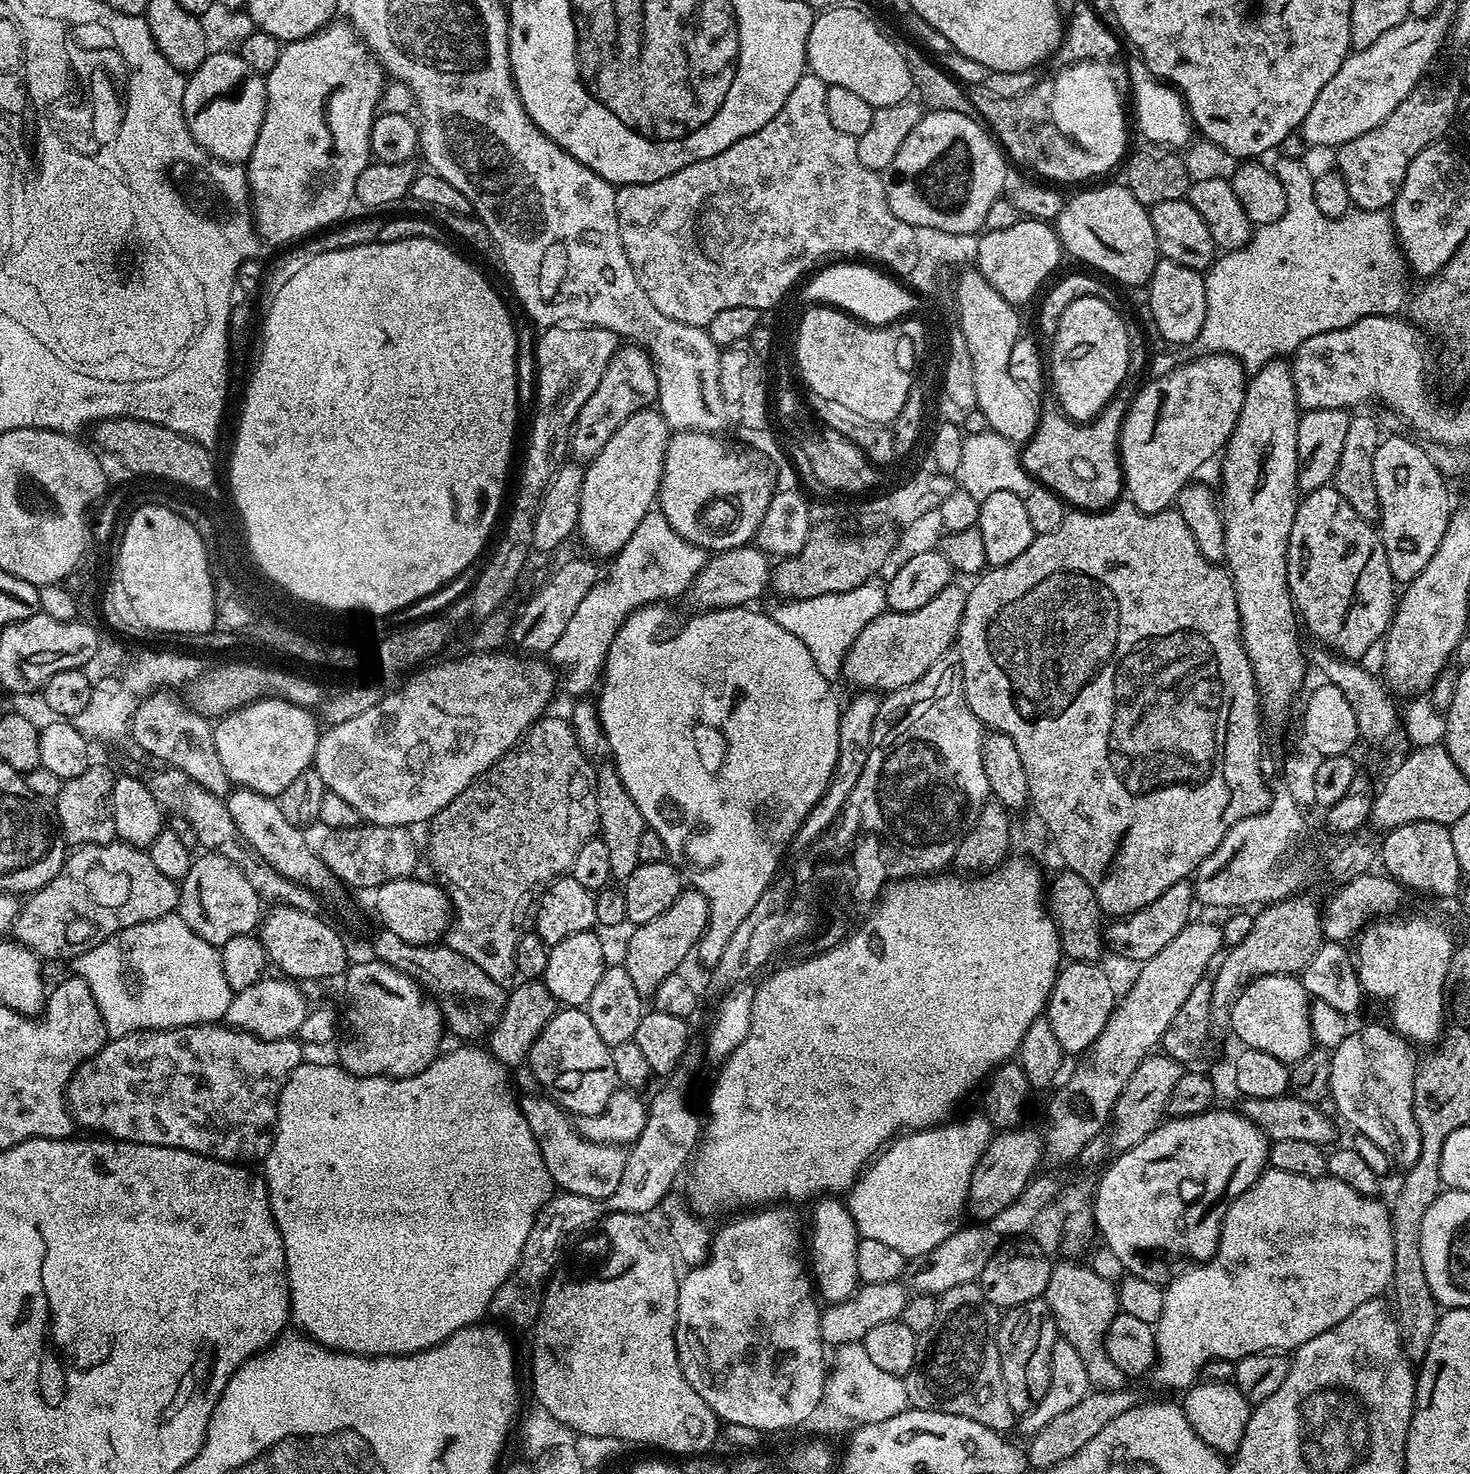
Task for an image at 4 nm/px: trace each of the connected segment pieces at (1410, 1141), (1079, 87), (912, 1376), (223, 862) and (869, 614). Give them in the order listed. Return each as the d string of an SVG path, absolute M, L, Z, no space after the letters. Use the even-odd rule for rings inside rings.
M1368 1024L1349 1031L1348 1036L1333 1049L1331 1058L1331 1103L1334 1102L1343 1120L1354 1128L1355 1133L1377 1143L1386 1152L1389 1161L1402 1170L1412 1168L1421 1150L1421 1132L1413 1118L1414 1078L1418 1071L1418 1060L1415 1060L1412 1051L1413 1047L1391 1027Z
M1081 59L1070 64L1072 65L1069 68L1062 69L1057 76L1038 81L1021 96L995 96L988 86L972 86L967 89L975 115L987 125L1003 151L1013 161L1016 159L1018 163L1033 168L1038 175L1045 176L1040 178L1057 185L1076 184L1079 180L1090 179L1091 176L1104 176L1120 159L1121 163L1129 151L1130 120L1129 117L1128 120L1124 117L1126 104L1125 101L1124 104L1120 101L1120 92L1116 89L1111 74L1103 68L1105 65L1091 59Z
M979 1283L954 1286L940 1293L938 1318L926 1334L918 1337L914 1366L903 1376L913 1409L960 1415L1001 1434L1008 1434L1011 1428L1013 1431L1018 1414L1006 1398L996 1345L1001 1315L1001 1309L989 1302Z
M205 851L193 859L190 870L179 881L180 902L178 914L202 938L211 944L222 946L235 936L255 933L262 918L262 899L250 886L239 867L216 851Z
M869 582L854 586L849 592L838 594L822 594L818 598L805 600L789 600L780 602L776 609L770 612L774 622L782 626L782 630L790 630L806 650L810 650L810 658L818 666L818 670L828 681L835 681L835 676L841 675L844 659L854 642L854 638L874 618L886 611L886 588L883 583Z

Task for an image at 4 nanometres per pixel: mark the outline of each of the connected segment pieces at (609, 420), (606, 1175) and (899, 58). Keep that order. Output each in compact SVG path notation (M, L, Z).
M635 342L625 345L625 348L624 345L617 347L606 374L602 374L602 382L598 382L598 390L594 390L594 394L586 398L586 406L578 410L578 418L572 424L572 435L568 437L568 452L573 461L592 461L626 418L656 400L656 365L652 363L652 357Z
M540 1096L519 1097L518 1103L521 1114L526 1118L526 1126L530 1126L538 1142L538 1150L546 1162L555 1187L560 1192L582 1194L595 1200L608 1200L622 1179L625 1153L619 1147L595 1144L593 1140L587 1140L576 1131L569 1113L555 1100Z
M836 9L819 13L810 26L807 67L811 75L822 78L825 84L846 86L846 90L866 98L866 102L870 102L875 109L903 104L914 92L906 58L899 52L897 41L891 40L867 14L867 11L858 9Z

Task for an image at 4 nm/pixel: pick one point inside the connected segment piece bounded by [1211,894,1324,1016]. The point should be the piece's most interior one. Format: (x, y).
(1284, 937)

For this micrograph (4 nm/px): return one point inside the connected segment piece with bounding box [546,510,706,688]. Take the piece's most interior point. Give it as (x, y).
(656, 560)

